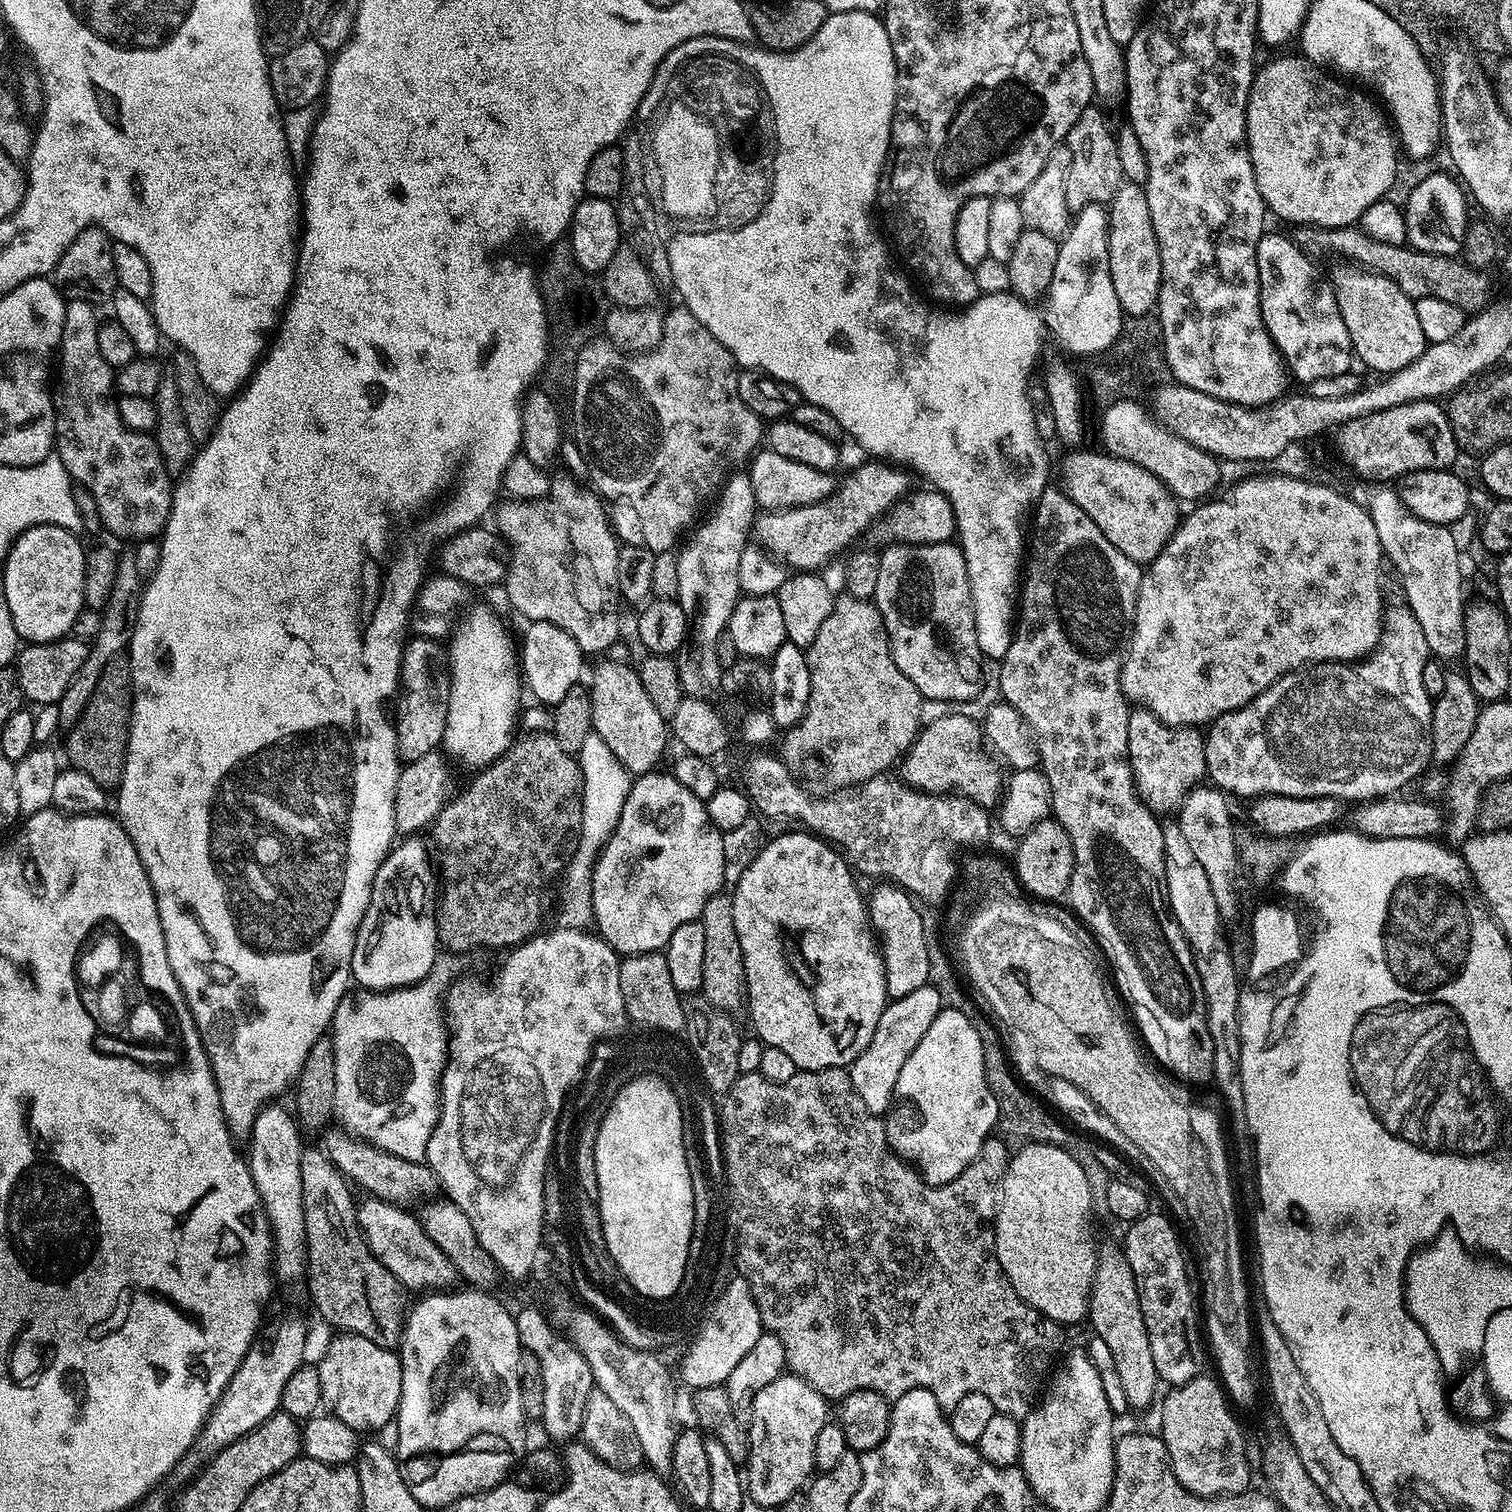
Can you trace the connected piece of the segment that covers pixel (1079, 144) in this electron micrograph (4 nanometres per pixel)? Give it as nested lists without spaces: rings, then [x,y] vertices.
[[[1096,106],[1078,114],[1078,122],[1068,131],[1070,170],[1066,174],[1066,206],[1079,210],[1091,204],[1107,205],[1120,185],[1125,183],[1122,164],[1118,162],[1117,139],[1108,130],[1108,122]]]

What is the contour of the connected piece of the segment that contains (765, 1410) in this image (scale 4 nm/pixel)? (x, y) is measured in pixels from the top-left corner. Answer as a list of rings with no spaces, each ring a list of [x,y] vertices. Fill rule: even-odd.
[[[791,1374],[774,1378],[770,1386],[758,1393],[752,1407],[752,1422],[747,1425],[750,1450],[746,1465],[746,1492],[751,1503],[753,1500],[768,1510],[774,1510],[809,1483],[816,1466],[814,1442],[822,1426],[829,1423],[828,1408],[829,1401],[813,1384]]]

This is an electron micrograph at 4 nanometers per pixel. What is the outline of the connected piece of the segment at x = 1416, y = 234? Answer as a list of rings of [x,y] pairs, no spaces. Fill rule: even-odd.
[[[1436,172],[1433,176],[1426,177],[1409,194],[1408,204],[1403,205],[1408,244],[1418,252],[1450,257],[1463,253],[1464,236],[1468,233],[1470,223],[1469,201],[1466,199],[1465,189],[1451,175],[1449,176],[1443,176],[1442,173]],[[1464,196],[1466,201],[1464,201]]]

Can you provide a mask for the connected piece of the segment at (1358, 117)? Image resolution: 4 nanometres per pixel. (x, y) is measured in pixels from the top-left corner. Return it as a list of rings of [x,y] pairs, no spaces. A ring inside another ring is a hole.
[[[1295,55],[1280,56],[1270,61],[1252,78],[1246,130],[1254,182],[1258,182],[1265,209],[1280,220],[1289,220],[1289,225],[1351,228],[1370,206],[1374,206],[1374,202],[1385,199],[1391,193],[1388,191],[1396,180],[1398,144],[1385,113],[1371,95],[1363,96],[1347,88],[1352,86],[1343,79],[1317,68],[1303,55]]]

